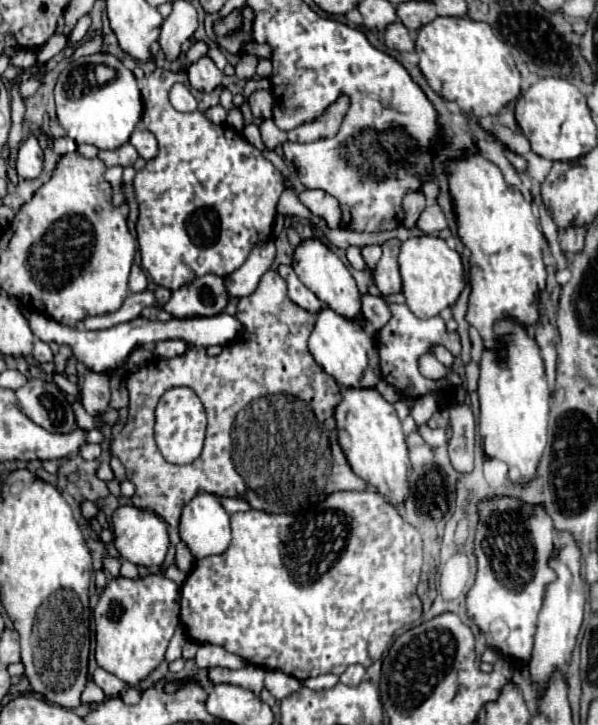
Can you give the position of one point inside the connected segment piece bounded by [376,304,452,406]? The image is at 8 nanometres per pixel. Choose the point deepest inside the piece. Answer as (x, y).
(405, 338)

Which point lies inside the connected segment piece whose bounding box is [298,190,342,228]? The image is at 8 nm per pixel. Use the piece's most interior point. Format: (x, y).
(321, 204)

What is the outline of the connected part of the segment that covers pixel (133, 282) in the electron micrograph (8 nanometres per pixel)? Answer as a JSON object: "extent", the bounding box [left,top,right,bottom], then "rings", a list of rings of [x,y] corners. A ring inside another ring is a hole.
{"extent":[130,264,148,292],"rings":[[[134,264],[132,272],[130,272],[130,290],[132,292],[144,292],[146,286],[148,286],[148,280],[146,280],[144,270],[138,264]]]}

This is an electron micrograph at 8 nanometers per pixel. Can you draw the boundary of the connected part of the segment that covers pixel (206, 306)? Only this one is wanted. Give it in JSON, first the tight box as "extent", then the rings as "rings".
{"extent":[164,274,230,318],"rings":[[[206,274],[172,292],[172,298],[164,306],[168,306],[166,312],[176,318],[194,318],[216,316],[228,306],[228,302],[230,298],[224,280],[216,274]]]}

